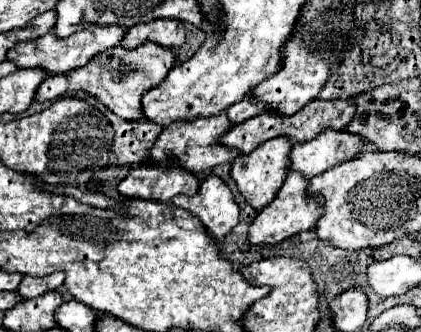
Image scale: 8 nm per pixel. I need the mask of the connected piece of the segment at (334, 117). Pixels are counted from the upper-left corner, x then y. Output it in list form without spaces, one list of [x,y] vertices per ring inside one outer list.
[[[311,100],[311,104],[307,104],[307,108],[301,108],[299,112],[295,112],[295,116],[283,116],[279,112],[271,112],[265,110],[259,116],[245,120],[241,124],[235,124],[231,128],[231,132],[223,134],[223,144],[229,144],[233,148],[239,148],[241,152],[249,154],[251,150],[255,150],[259,144],[275,138],[275,136],[289,136],[291,142],[307,142],[311,138],[315,138],[319,132],[323,132],[323,128],[331,126],[337,130],[343,130],[355,116],[355,104],[351,100]]]

